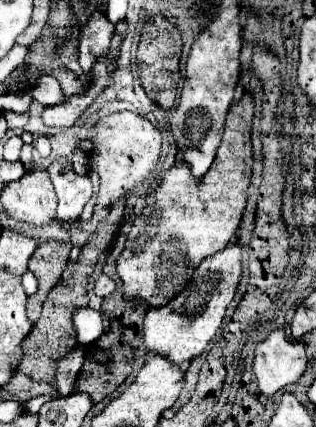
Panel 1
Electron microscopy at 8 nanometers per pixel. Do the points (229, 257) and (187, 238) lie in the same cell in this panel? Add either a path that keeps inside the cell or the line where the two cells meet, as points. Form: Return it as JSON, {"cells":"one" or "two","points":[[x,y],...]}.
{"cells":"two","points":[[150,308],[159,308],[166,305],[173,297],[179,295],[191,280],[194,270],[198,268],[201,261],[222,251],[235,239]]}

